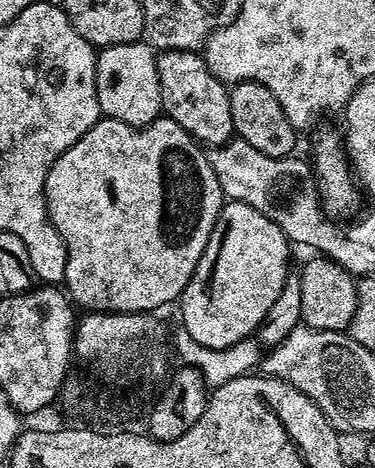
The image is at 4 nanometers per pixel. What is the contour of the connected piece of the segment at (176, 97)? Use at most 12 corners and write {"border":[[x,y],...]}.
{"border":[[198,52],[156,56],[162,112],[203,147],[235,128],[228,86]]}

